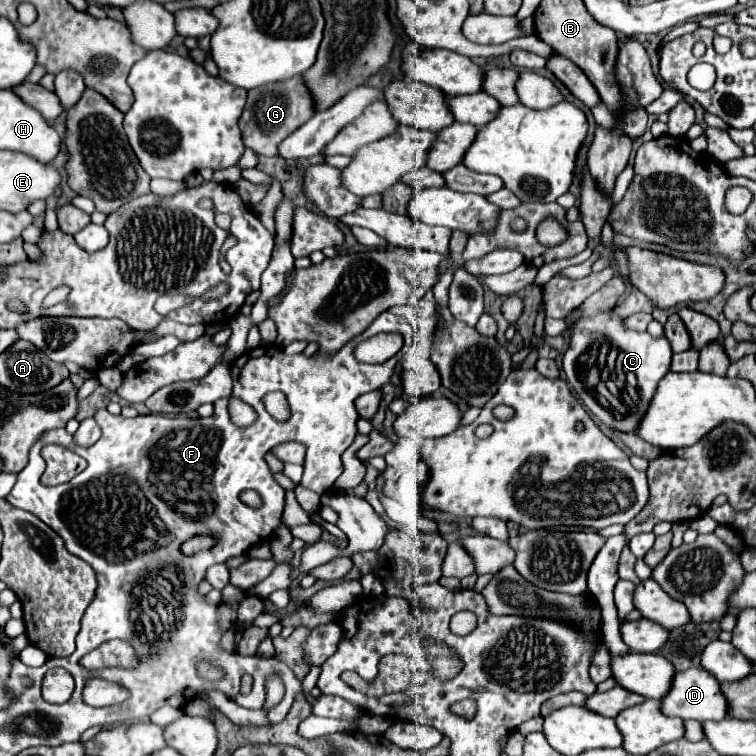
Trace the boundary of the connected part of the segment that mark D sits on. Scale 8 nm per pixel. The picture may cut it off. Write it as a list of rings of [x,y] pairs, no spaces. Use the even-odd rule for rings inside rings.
[[[690,669],[674,675],[674,683],[670,693],[662,699],[662,713],[668,717],[680,717],[680,719],[694,719],[700,723],[706,721],[722,721],[726,719],[726,697],[722,695],[722,687],[718,679],[714,679],[706,669]]]

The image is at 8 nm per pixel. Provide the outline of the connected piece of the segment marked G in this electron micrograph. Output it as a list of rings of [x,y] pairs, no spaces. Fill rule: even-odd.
[[[294,77],[284,83],[272,83],[268,87],[248,91],[248,101],[240,117],[240,131],[244,145],[254,149],[258,155],[278,155],[278,143],[286,135],[294,133],[302,123],[314,115],[310,93],[302,83],[302,77]]]

